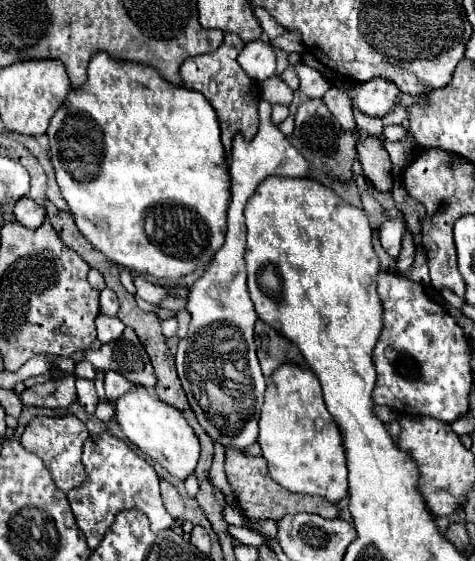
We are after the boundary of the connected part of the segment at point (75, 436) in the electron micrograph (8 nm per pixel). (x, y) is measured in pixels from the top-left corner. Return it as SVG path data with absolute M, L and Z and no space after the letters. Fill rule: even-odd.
M65 414L65 416L37 416L33 418L23 436L21 436L21 444L25 450L37 454L45 468L49 470L51 478L55 480L55 486L61 490L61 492L69 492L77 486L81 486L85 482L85 470L83 470L83 464L81 464L81 450L83 450L83 442L87 440L89 432L85 428L85 424L75 418L73 414Z

